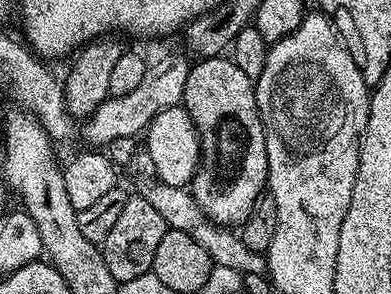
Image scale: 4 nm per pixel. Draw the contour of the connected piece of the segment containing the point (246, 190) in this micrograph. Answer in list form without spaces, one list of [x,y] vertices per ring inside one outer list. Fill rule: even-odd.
[[[226,55],[209,56],[200,59],[198,62],[192,63],[191,73],[185,82],[185,90],[183,91],[182,107],[186,108],[189,118],[195,124],[195,129],[199,135],[199,168],[195,172],[194,178],[189,185],[189,191],[193,199],[196,200],[197,206],[209,219],[216,225],[222,226],[241,226],[249,218],[249,214],[253,210],[253,206],[257,202],[259,196],[264,195],[267,188],[267,155],[265,154],[265,130],[263,123],[259,117],[257,110],[257,98],[255,97],[255,85],[247,75],[241,71],[234,62]]]

